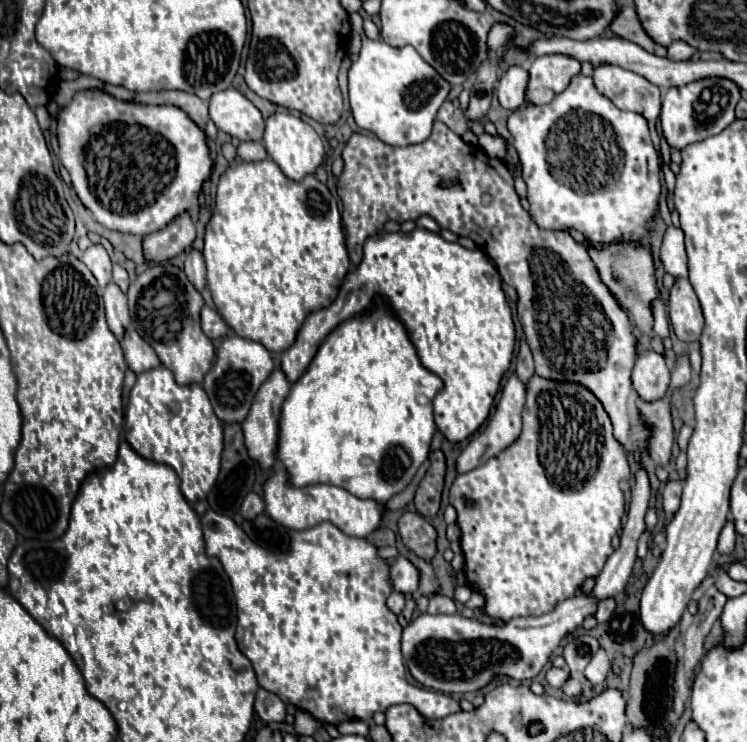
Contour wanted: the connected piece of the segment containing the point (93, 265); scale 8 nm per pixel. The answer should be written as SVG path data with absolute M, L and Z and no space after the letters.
M92 243L84 251L82 261L94 273L94 277L98 279L98 285L100 287L106 287L110 283L110 279L112 279L112 261L110 261L106 249L100 243Z

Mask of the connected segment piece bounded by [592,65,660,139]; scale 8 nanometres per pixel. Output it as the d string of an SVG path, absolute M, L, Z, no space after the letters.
M600 65L594 69L594 85L616 107L642 113L648 119L652 139L656 139L656 119L660 115L660 89L648 79L620 69L616 65Z

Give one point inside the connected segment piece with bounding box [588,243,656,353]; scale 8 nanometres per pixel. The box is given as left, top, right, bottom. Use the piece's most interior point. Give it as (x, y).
(627, 269)

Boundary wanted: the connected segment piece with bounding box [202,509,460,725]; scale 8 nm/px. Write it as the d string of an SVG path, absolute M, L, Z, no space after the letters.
M212 509L202 515L202 529L206 553L222 561L232 581L238 607L234 637L240 651L252 661L260 687L328 725L354 719L368 721L372 713L386 711L400 703L414 705L428 719L442 719L460 711L458 701L452 697L408 683L400 653L402 627L396 615L386 607L386 597L392 591L388 565L366 539L348 537L326 521L306 531L290 531L292 541L288 555L272 555L272 551L256 545L230 517Z

